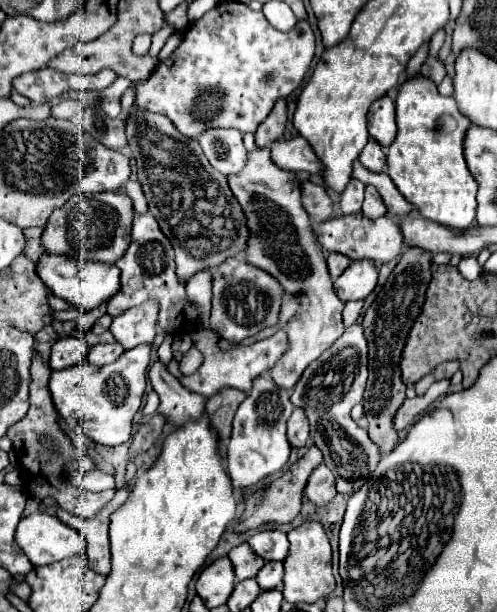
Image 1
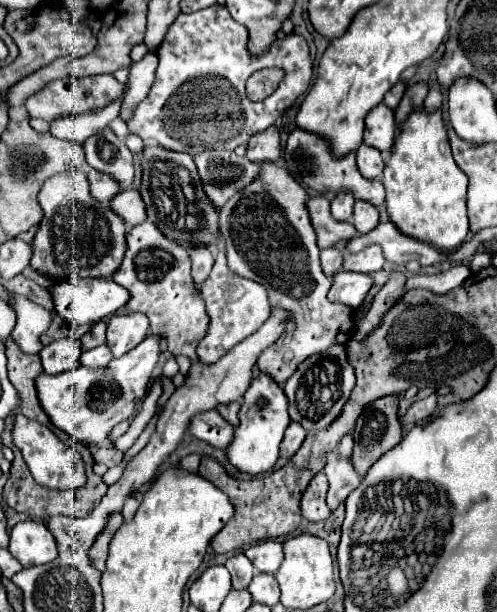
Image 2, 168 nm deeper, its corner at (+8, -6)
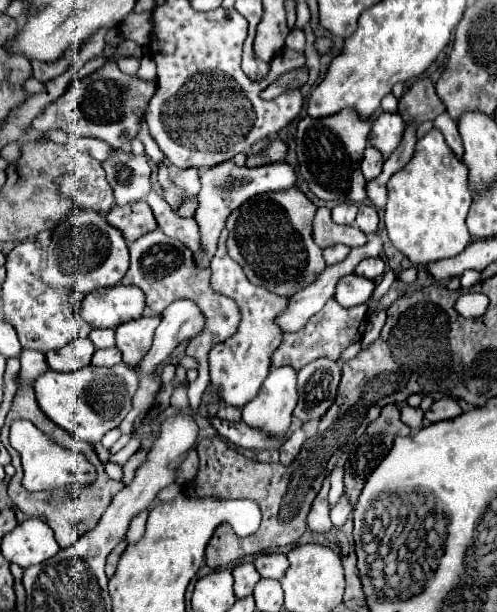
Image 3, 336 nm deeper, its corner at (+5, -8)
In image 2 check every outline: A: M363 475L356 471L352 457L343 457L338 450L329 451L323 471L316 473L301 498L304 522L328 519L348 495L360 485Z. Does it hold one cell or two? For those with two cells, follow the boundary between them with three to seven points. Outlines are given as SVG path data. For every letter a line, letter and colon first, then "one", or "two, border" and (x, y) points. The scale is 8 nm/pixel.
A: two, border (323, 471), (328, 483), (325, 503), (331, 511)

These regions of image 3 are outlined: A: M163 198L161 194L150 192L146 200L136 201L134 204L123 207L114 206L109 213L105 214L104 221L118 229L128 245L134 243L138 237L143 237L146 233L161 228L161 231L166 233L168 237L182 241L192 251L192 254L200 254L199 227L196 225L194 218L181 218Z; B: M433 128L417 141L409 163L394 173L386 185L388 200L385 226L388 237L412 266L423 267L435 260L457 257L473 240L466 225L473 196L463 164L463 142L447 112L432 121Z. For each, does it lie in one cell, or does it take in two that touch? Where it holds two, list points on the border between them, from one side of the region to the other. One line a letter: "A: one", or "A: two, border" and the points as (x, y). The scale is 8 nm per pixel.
A: two, border (146, 200), (145, 202), (158, 227)
B: two, border (433, 128), (439, 131), (450, 150), (461, 159)

